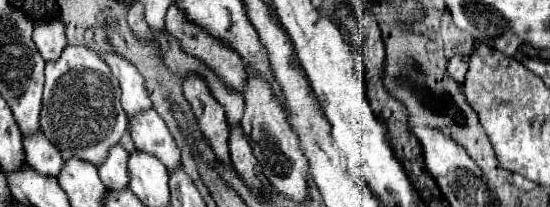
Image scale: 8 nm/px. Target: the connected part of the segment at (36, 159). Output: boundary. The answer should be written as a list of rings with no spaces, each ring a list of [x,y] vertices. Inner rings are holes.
[[[42,132],[26,136],[24,138],[24,150],[26,150],[28,166],[32,166],[42,176],[58,178],[58,172],[62,170],[64,158],[58,152],[58,148],[54,148],[54,144],[50,144],[46,140],[46,136]]]

